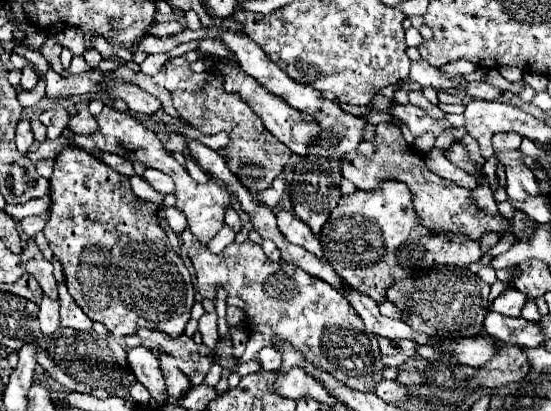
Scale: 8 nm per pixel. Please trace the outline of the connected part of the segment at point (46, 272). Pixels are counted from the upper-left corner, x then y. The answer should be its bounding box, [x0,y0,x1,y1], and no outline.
[20,238,58,300]

